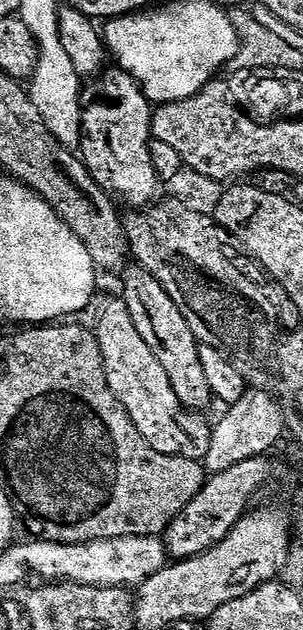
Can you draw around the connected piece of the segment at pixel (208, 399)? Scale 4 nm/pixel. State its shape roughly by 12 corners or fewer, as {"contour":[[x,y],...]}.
{"contour":[[138,265],[121,301],[186,411],[213,403],[201,344]]}

